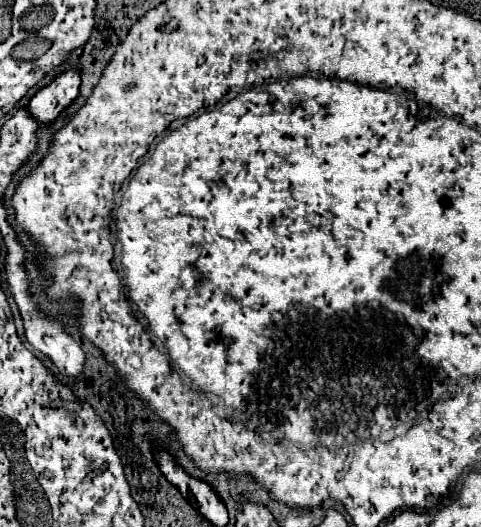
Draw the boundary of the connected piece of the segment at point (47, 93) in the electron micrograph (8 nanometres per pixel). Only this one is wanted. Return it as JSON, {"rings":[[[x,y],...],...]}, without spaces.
{"rings":[[[66,71],[58,75],[48,87],[40,89],[28,103],[28,113],[40,125],[52,125],[66,107],[78,97],[80,75],[78,71]]]}

